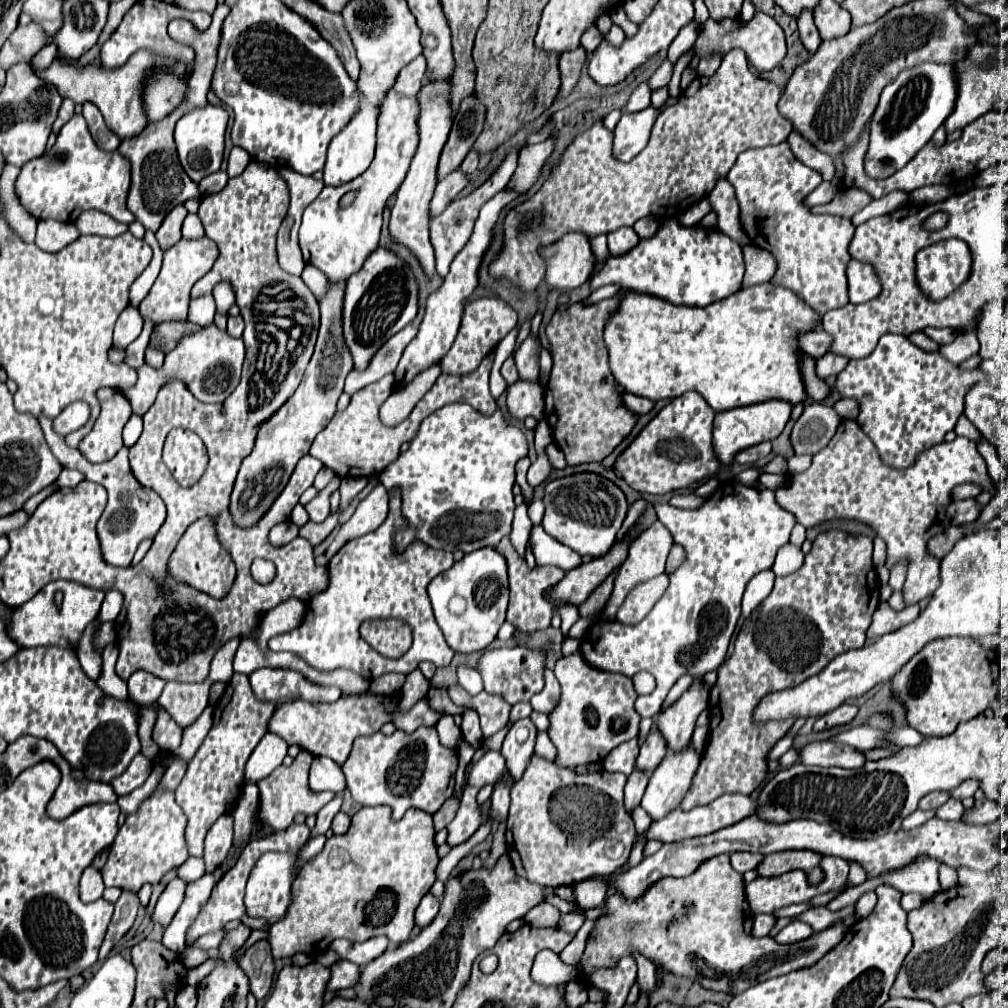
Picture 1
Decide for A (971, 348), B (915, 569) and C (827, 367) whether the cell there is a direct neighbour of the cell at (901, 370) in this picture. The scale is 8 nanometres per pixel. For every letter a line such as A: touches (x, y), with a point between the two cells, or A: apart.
A: touches (948, 359)
B: touches (879, 453)
C: touches (844, 368)

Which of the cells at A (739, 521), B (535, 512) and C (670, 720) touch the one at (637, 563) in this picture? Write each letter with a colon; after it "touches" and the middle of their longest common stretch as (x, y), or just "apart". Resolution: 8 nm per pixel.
A: touches (667, 530)
B: apart
C: apart

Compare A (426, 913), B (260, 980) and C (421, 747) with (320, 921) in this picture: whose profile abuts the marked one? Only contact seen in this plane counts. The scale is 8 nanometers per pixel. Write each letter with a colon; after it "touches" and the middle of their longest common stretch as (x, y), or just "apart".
A: touches (416, 907)
B: touches (271, 949)
C: touches (390, 810)

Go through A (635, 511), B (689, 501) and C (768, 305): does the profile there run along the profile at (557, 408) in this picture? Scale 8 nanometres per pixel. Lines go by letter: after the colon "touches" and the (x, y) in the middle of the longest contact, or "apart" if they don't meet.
A: apart
B: apart
C: touches (607, 349)

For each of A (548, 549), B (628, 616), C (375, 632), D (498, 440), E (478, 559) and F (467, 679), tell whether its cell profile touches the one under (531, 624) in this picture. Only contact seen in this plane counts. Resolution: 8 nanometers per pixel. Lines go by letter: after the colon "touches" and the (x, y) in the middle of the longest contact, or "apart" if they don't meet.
A: touches (552, 566)
B: apart
C: apart
D: touches (500, 539)
E: touches (507, 579)
F: apart

